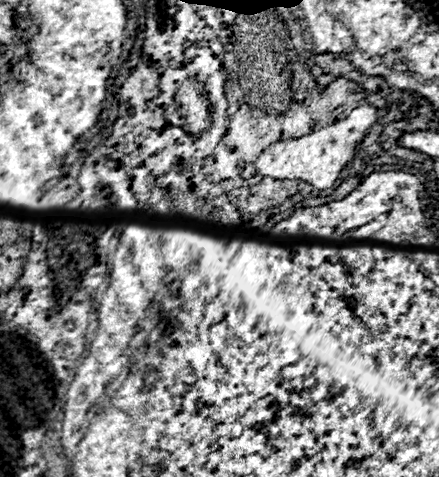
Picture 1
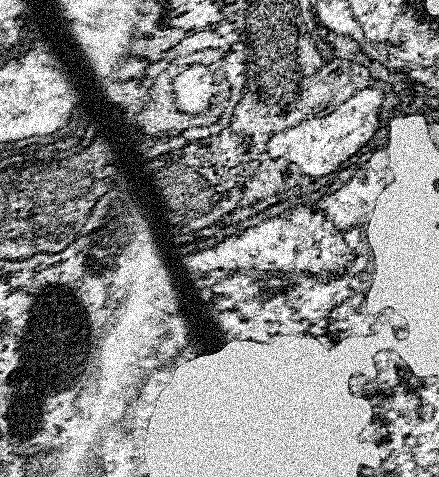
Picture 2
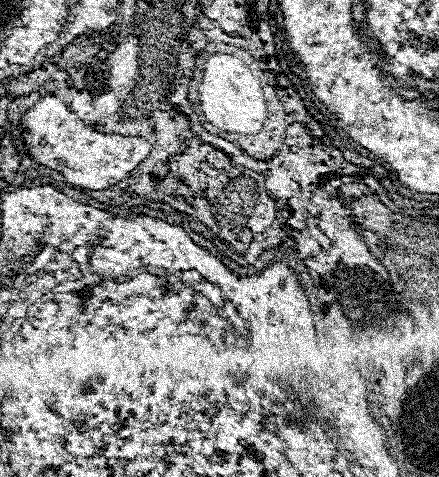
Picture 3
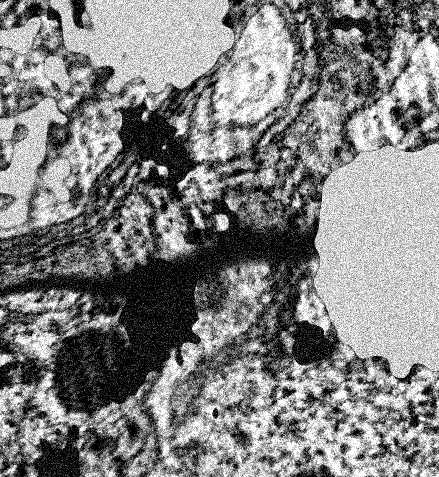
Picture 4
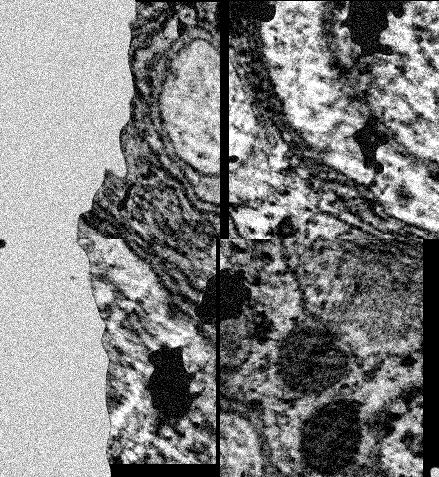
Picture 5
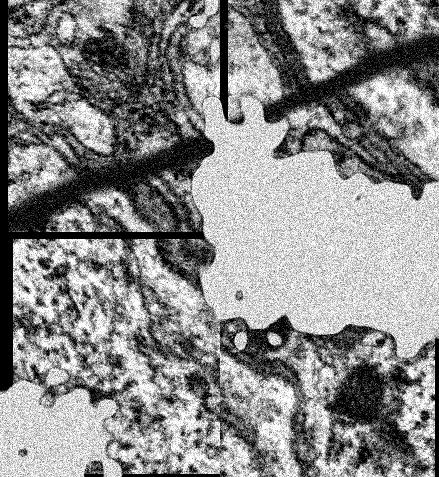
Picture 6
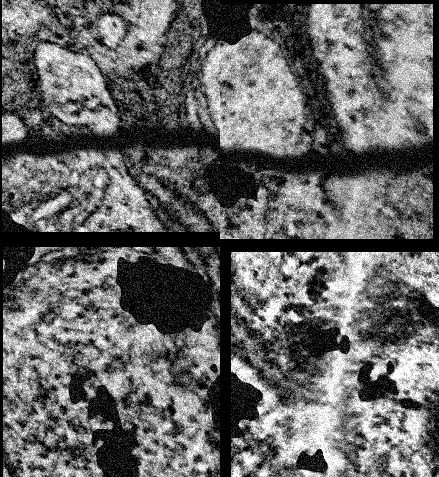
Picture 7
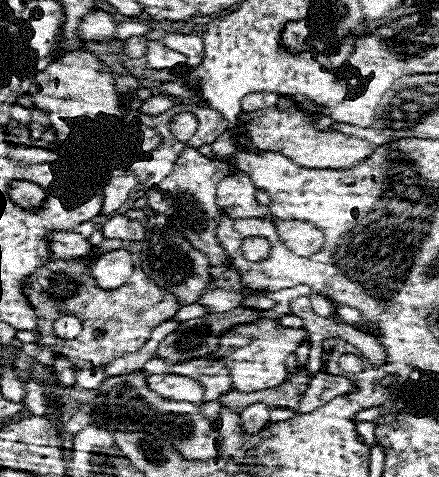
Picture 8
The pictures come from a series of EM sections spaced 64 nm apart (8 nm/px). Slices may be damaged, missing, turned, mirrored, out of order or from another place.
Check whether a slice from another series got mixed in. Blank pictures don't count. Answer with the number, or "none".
8

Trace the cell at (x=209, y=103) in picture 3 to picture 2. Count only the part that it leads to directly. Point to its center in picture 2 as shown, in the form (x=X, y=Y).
(x=194, y=90)

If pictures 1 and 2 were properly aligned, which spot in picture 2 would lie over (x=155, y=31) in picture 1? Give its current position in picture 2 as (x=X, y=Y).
(x=145, y=23)

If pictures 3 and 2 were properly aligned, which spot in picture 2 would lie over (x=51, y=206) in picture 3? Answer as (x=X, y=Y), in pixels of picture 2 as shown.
(x=371, y=181)

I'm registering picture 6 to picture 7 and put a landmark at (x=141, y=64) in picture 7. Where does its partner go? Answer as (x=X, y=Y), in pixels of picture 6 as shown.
(x=100, y=45)

